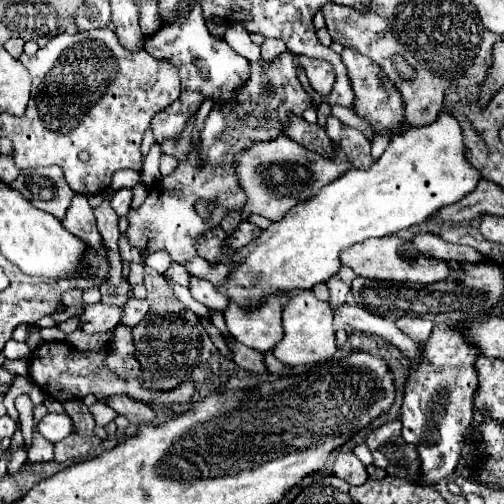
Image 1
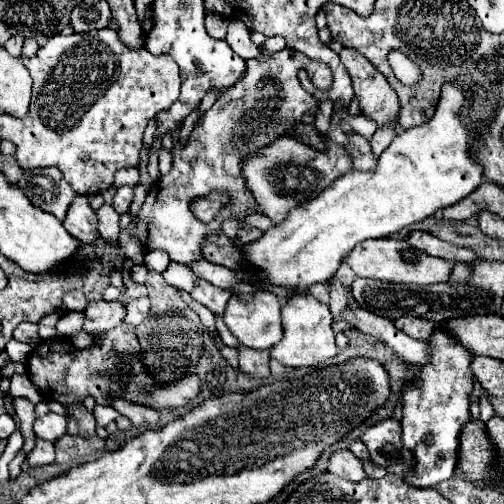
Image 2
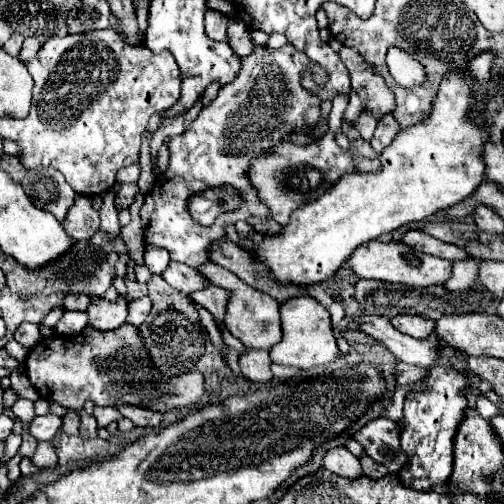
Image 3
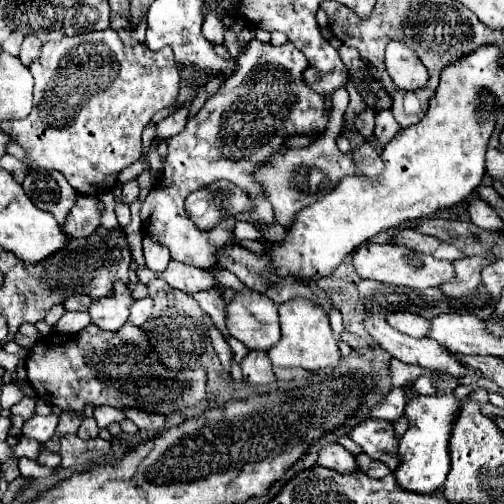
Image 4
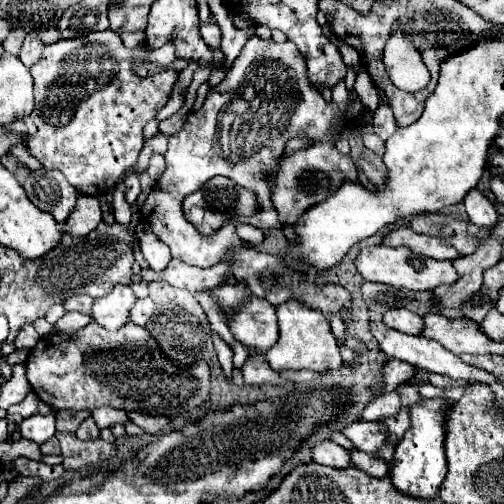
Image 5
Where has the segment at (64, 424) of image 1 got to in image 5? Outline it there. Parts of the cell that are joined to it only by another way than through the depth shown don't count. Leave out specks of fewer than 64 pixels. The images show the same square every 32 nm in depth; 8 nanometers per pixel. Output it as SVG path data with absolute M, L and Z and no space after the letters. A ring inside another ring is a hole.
M34 414L34 416L30 416L30 418L26 418L22 422L20 432L22 432L22 438L42 444L42 442L46 442L48 438L54 436L54 432L56 432L56 416L54 414L48 414L48 416Z

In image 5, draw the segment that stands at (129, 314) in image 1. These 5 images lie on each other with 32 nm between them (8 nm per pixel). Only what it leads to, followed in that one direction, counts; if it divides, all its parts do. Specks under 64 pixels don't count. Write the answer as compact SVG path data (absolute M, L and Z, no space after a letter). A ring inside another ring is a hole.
M142 298L142 300L138 300L138 302L132 306L130 322L138 324L138 326L144 326L144 324L150 320L150 316L152 316L152 308L154 308L154 304L152 304L150 298Z

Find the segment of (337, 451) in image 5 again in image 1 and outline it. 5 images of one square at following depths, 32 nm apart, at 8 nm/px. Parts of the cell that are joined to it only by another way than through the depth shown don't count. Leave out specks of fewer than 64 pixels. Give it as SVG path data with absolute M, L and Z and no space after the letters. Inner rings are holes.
M340 452L334 462L334 474L346 480L352 486L360 486L368 480L368 472L364 464L352 452Z

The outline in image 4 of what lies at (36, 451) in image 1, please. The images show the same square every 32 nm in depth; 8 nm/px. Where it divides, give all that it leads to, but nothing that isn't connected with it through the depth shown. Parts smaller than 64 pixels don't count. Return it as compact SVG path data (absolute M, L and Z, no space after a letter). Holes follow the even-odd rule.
M40 444L39 456L37 462L50 468L56 468L60 465L60 456L45 448L44 444Z

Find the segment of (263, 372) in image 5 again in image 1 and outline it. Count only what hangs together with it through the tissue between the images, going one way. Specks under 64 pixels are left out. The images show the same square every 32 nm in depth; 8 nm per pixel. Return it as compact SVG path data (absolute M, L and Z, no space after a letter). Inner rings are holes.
M230 342L230 344L226 344L226 346L230 348L232 360L234 360L238 366L242 366L242 368L246 368L246 370L252 370L252 372L266 372L266 366L264 366L264 362L262 362L264 354L252 350L252 348L248 348L248 346L240 344L240 342Z

